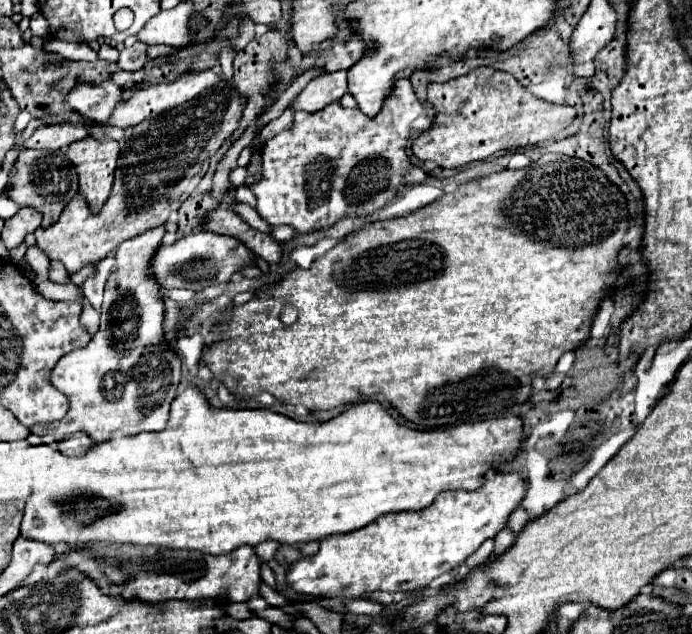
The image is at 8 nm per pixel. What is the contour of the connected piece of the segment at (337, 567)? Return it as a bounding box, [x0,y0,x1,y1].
[286,473,526,599]

